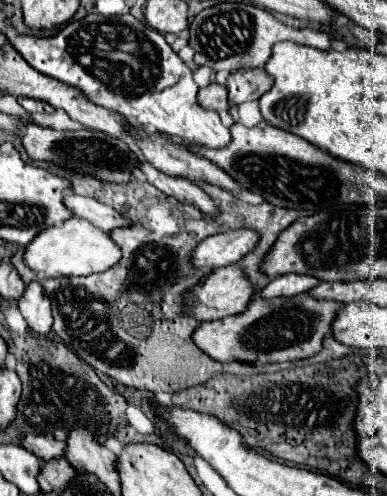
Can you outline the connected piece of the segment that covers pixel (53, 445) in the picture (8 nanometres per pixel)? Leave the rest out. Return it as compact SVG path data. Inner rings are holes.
M25 436L21 446L39 456L41 460L57 460L65 456L67 442L61 442L53 436Z

